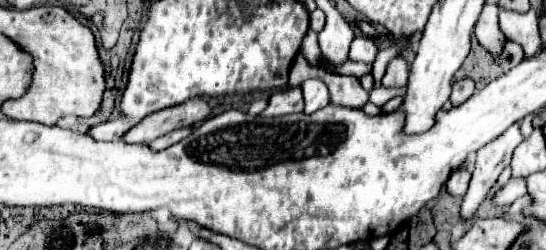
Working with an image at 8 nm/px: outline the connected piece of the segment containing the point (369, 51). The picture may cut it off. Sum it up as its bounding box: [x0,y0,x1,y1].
[349,37,377,63]

